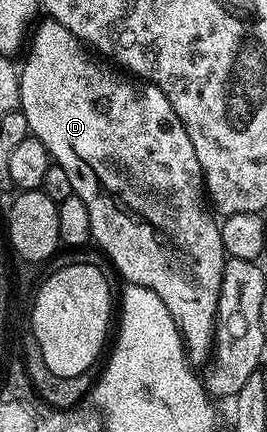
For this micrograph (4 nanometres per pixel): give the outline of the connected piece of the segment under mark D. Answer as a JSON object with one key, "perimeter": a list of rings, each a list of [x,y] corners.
{"perimeter":[[[42,19],[33,26],[28,37],[28,44],[24,49],[25,53],[26,58],[23,59],[22,65],[20,61],[18,75],[20,112],[24,115],[24,119],[28,119],[28,127],[32,136],[40,139],[40,143],[44,143],[44,147],[48,147],[53,164],[64,167],[68,180],[72,182],[74,196],[84,199],[84,207],[88,207],[90,212],[90,235],[93,244],[95,246],[98,244],[110,256],[110,261],[118,268],[119,275],[124,279],[123,282],[148,287],[152,291],[156,291],[156,295],[160,295],[160,299],[164,299],[164,307],[168,307],[168,315],[172,315],[172,319],[180,331],[182,342],[186,348],[186,356],[189,357],[191,366],[199,367],[198,365],[204,364],[205,361],[207,364],[208,358],[214,352],[214,320],[220,299],[220,283],[228,258],[226,248],[222,246],[222,230],[219,222],[217,220],[214,222],[215,214],[208,208],[206,183],[202,175],[200,159],[196,159],[196,147],[192,147],[192,139],[188,139],[188,131],[182,126],[182,121],[176,115],[172,103],[168,103],[168,99],[164,95],[164,91],[160,91],[160,87],[150,84],[149,81],[123,75],[114,67],[105,69],[101,65],[103,62],[92,56],[91,50],[82,44],[79,37],[72,35],[72,31],[68,31],[68,27],[55,21]]]}

